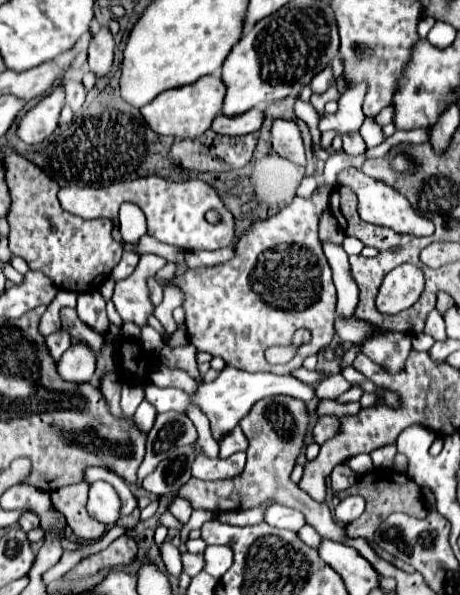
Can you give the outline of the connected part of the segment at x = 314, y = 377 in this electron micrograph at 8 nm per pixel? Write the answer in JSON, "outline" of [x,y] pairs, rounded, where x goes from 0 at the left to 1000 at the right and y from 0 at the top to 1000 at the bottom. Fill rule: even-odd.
{"outline":[[[652,618],[652,622],[639,622],[635,625],[639,635],[652,635],[661,645],[691,645],[700,639],[700,629],[696,625],[674,625],[665,618]]]}

